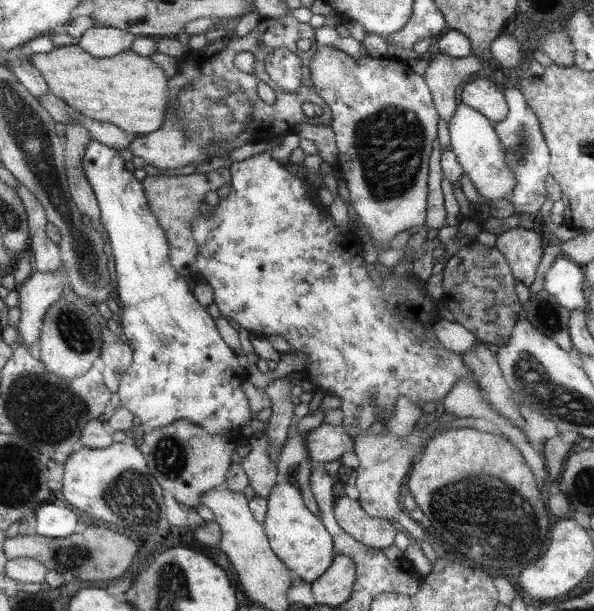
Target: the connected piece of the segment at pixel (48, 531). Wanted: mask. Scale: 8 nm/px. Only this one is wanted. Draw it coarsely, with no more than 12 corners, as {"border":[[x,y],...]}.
{"border":[[46,502],[35,513],[36,532],[66,538],[76,516],[64,506]]}

